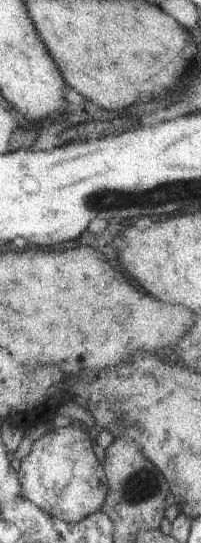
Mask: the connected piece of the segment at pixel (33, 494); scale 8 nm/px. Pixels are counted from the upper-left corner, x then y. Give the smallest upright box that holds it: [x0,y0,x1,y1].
[17,427,108,523]

